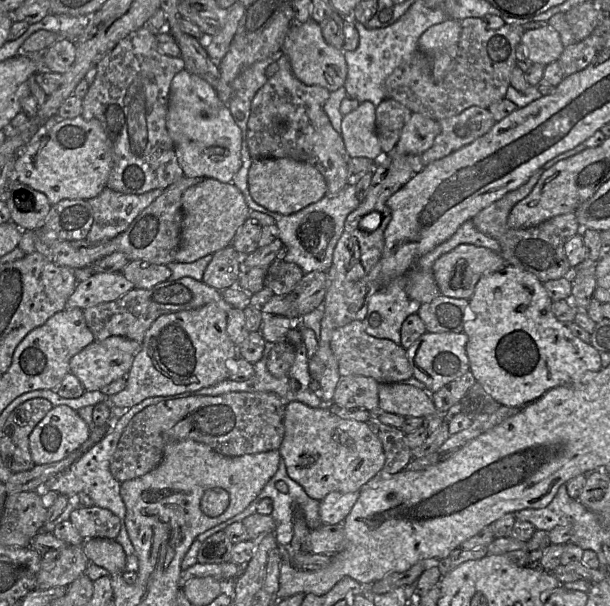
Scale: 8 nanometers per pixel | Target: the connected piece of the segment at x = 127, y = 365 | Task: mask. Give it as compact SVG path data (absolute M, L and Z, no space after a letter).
M122 336L94 341L70 359L70 373L80 380L86 391L100 390L112 381L125 378L140 350L141 342Z

